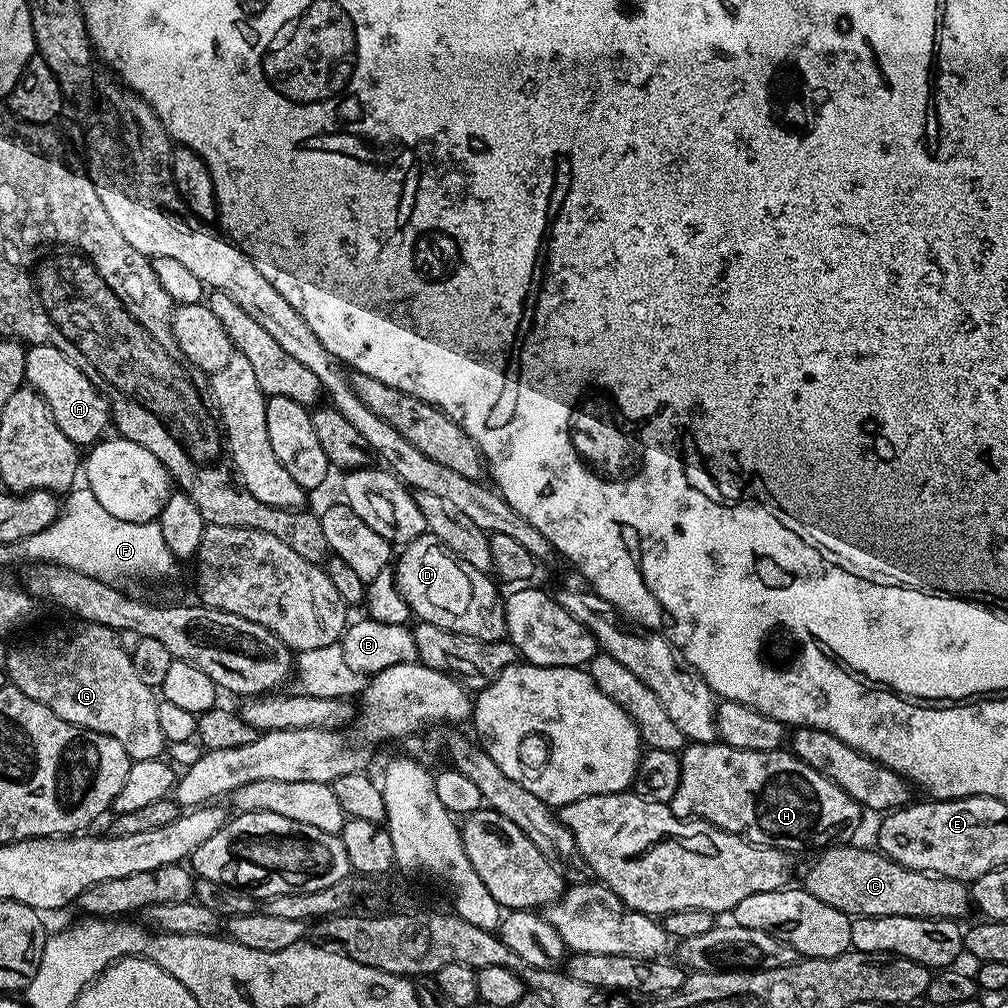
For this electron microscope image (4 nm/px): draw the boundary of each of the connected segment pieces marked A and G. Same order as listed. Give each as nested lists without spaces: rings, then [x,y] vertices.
[[[33,344],[24,354],[24,378],[48,403],[54,422],[78,446],[91,446],[110,428],[110,405],[82,370],[62,350],[49,344]]]
[[[87,622],[72,623],[76,624],[69,628],[60,628],[57,632],[48,632],[41,640],[28,640],[9,650],[3,667],[8,673],[11,687],[22,690],[22,694],[26,694],[26,698],[34,698],[34,702],[42,702],[42,706],[54,710],[58,718],[74,726],[88,728],[92,732],[106,734],[122,742],[126,754],[133,761],[163,757],[166,741],[162,734],[162,725],[158,722],[157,693],[148,688],[146,682],[138,679],[134,662],[124,648],[124,641],[117,629]]]

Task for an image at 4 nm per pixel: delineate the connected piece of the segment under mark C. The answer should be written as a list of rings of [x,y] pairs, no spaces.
[[[829,846],[819,853],[820,856],[808,868],[802,887],[814,894],[826,906],[842,910],[850,918],[858,916],[901,916],[902,918],[926,918],[927,920],[963,921],[963,916],[970,912],[970,888],[963,880],[933,876],[931,872],[919,872],[903,868],[879,850],[868,848],[848,848],[852,846]]]

